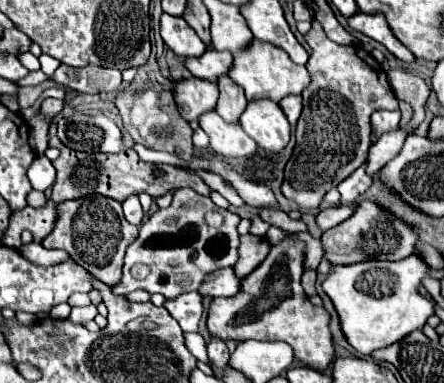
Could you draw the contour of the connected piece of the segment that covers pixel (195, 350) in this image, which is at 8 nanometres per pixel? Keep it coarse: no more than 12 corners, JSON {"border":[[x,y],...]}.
{"border":[[185,332],[187,350],[197,360],[207,360],[205,340],[197,332]]}

